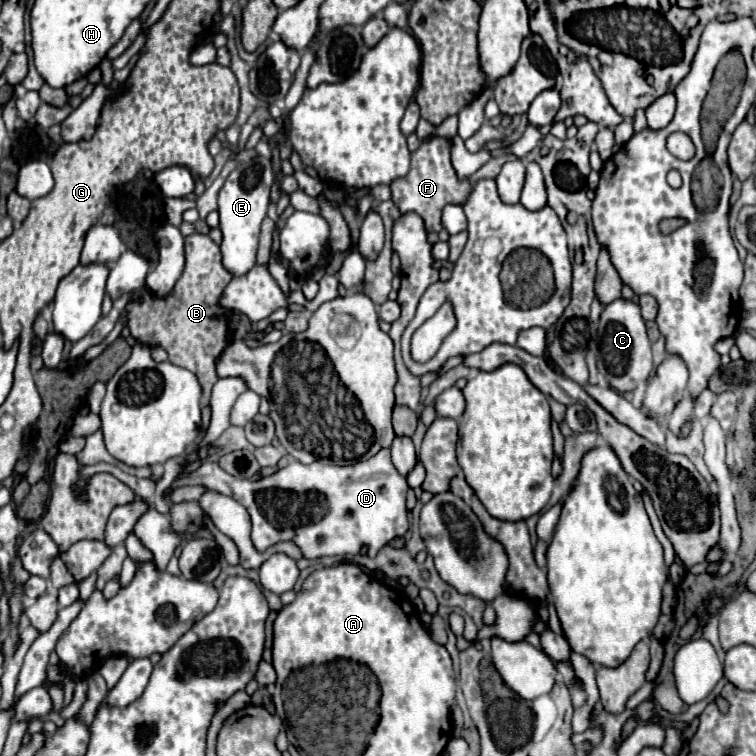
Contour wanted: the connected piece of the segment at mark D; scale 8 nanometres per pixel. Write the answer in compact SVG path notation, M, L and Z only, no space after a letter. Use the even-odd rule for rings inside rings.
M382 448L376 456L364 460L364 462L356 462L352 466L326 466L322 462L312 462L312 464L302 464L298 460L290 462L288 466L276 470L274 474L266 476L266 478L258 478L258 480L246 480L246 478L236 478L236 476L230 476L228 472L224 472L218 464L212 464L212 462L206 462L202 464L200 468L196 468L194 472L190 474L178 474L176 480L172 482L172 486L168 488L168 492L172 488L180 488L180 486L194 486L194 484L204 484L208 488L212 488L214 492L220 492L220 494L226 494L226 496L232 496L234 500L238 500L250 514L252 518L252 544L258 552L264 552L266 548L274 546L276 542L294 542L300 550L302 550L302 556L304 558L322 558L322 556L338 556L338 554L360 554L360 548L362 546L368 546L368 556L374 558L378 554L380 548L384 548L388 542L392 542L394 538L398 536L404 536L404 532L408 530L408 510L406 510L406 490L408 490L408 484L406 484L406 478L400 476L400 472L396 472L394 464L390 462L390 450L388 448Z

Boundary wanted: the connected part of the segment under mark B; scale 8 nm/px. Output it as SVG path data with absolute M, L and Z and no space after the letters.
M190 234L184 238L184 272L180 274L172 294L168 298L144 298L128 302L128 328L130 334L146 346L162 346L168 352L168 360L176 366L188 368L196 374L202 398L200 404L208 406L210 390L216 376L216 360L228 346L228 310L224 310L218 300L226 284L232 280L232 274L224 270L218 244L206 234Z

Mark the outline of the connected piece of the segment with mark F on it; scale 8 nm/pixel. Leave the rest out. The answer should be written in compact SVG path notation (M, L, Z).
M434 136L430 140L424 140L416 152L412 152L410 170L406 176L396 178L390 184L392 190L392 202L398 206L400 214L416 212L428 232L440 232L440 214L446 204L464 204L472 192L470 180L458 180L452 164L450 164L450 140Z

